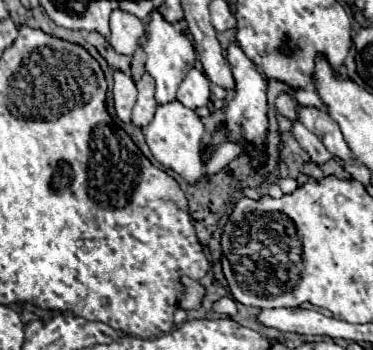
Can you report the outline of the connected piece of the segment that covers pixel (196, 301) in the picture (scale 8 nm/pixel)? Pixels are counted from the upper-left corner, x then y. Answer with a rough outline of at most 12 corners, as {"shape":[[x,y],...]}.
{"shape":[[187,276],[185,296],[181,298],[183,310],[197,310],[205,296],[205,288]]}

